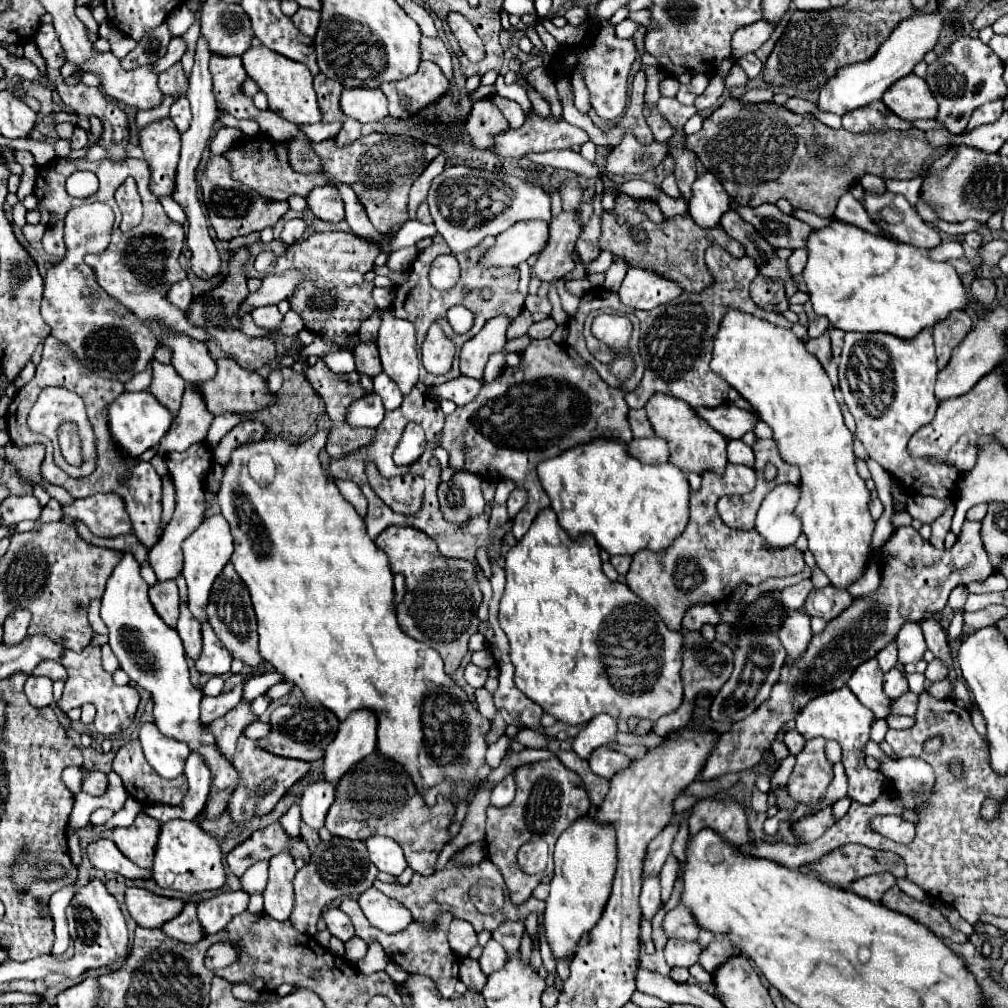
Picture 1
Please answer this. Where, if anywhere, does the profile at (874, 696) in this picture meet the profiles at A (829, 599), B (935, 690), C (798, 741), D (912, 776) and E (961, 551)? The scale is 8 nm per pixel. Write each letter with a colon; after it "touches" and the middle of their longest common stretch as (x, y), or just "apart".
A: apart
B: apart
C: apart
D: apart
E: touches (857, 667)

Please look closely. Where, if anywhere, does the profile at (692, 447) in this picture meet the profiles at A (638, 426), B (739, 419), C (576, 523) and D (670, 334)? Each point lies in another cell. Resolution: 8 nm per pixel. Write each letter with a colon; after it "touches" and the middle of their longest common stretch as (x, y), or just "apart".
A: touches (649, 421)
B: touches (710, 424)
C: touches (677, 466)
D: touches (670, 395)

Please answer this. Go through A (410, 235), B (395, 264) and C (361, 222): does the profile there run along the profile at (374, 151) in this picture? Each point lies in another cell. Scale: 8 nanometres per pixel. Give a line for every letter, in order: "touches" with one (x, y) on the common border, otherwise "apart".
A: touches (401, 225)
B: apart
C: touches (360, 201)

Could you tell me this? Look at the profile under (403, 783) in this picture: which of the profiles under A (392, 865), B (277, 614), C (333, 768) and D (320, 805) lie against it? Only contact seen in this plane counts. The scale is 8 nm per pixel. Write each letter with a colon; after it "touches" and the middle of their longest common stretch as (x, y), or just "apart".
A: touches (393, 840)
B: touches (413, 782)
C: touches (354, 768)
D: touches (331, 805)

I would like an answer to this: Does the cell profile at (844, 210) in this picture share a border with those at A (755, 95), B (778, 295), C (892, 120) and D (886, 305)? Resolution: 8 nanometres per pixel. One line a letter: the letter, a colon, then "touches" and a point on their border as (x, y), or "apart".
A: apart
B: apart
C: apart
D: touches (859, 226)

